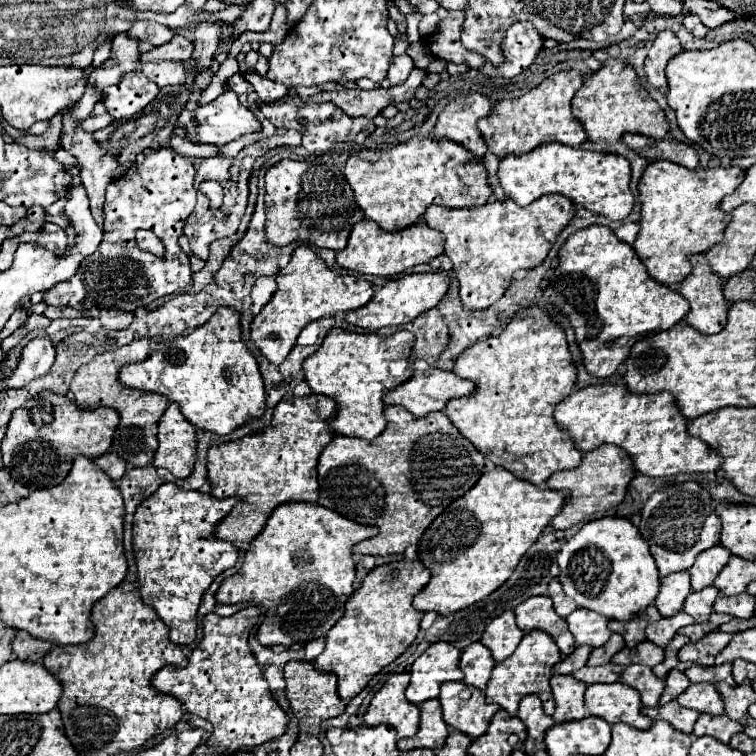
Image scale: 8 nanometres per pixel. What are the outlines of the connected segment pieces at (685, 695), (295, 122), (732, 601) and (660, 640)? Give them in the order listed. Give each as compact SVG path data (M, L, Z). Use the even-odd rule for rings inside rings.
M695 683L689 685L687 691L683 691L677 701L683 707L691 707L699 713L709 713L709 715L721 715L725 711L723 699L719 697L715 685L703 685L703 683Z
M285 97L283 101L277 103L269 103L269 105L259 105L261 113L275 125L275 127L285 127L285 129L297 129L303 131L301 121L297 119L297 107L299 107L299 99L291 99Z
M741 593L735 597L719 597L713 605L713 611L727 613L731 617L749 619L753 617L753 611L755 611L755 597L749 593Z
M679 611L677 615L673 617L667 617L667 619L659 619L657 623L651 623L647 627L647 639L653 641L655 645L659 647L667 647L667 643L673 639L673 635L685 627L685 625L691 625L695 623L695 619L691 615L687 615L685 611Z

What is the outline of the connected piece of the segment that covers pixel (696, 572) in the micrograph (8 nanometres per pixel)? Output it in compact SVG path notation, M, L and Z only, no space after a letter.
M715 545L715 547L707 549L707 553L701 553L697 557L695 565L689 569L691 587L695 591L701 591L701 589L713 585L713 579L727 565L729 557L731 557L731 553L727 549L723 549L723 545Z

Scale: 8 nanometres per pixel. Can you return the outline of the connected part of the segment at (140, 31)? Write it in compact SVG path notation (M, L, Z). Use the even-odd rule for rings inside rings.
M133 21L133 27L127 31L127 37L135 41L149 41L153 47L159 47L173 39L173 29L167 29L155 21Z

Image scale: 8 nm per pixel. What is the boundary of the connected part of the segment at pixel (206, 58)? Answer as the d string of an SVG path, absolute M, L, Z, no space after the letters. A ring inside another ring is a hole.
M201 21L193 29L193 37L195 37L193 39L193 43L195 43L193 59L197 61L197 71L203 71L211 65L211 59L217 53L219 39L223 37L223 23Z

